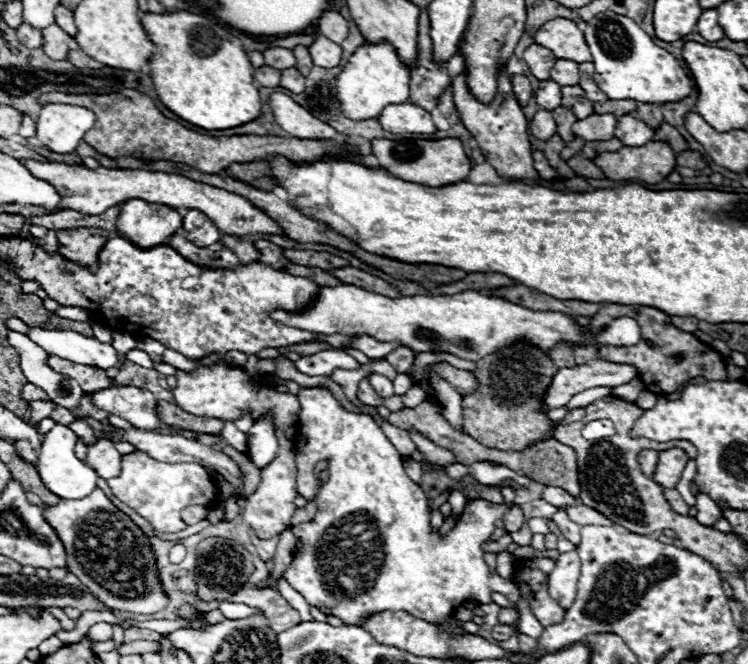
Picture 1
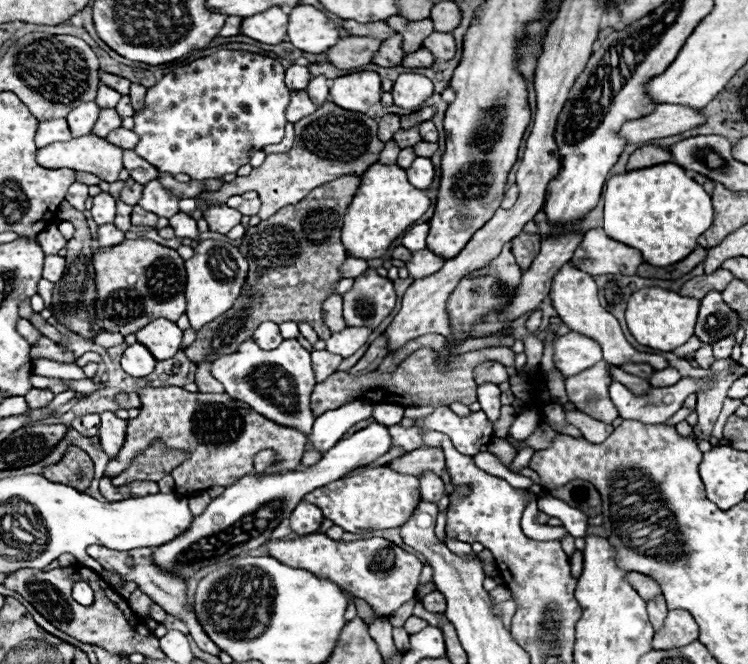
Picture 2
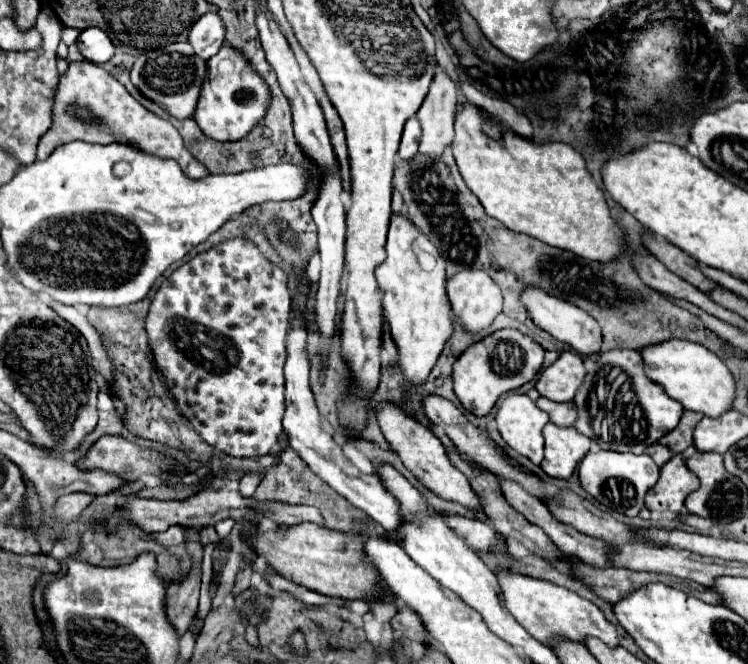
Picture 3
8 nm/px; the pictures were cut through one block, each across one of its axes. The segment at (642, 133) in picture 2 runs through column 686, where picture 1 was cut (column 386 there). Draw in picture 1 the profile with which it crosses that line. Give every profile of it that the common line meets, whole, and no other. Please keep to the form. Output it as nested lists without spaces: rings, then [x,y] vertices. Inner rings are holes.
[[[390,104],[378,116],[378,122],[384,130],[392,134],[434,134],[438,128],[432,120],[432,114],[416,104]]]

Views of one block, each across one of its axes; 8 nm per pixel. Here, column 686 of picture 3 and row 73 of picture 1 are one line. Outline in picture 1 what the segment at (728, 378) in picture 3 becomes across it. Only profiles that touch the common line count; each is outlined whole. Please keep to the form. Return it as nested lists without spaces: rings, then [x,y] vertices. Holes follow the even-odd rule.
[[[382,40],[378,44],[364,42],[358,50],[348,58],[344,70],[336,78],[338,98],[342,102],[342,112],[352,120],[368,120],[378,118],[378,112],[386,108],[386,104],[402,104],[410,94],[410,70],[396,54],[396,48]]]

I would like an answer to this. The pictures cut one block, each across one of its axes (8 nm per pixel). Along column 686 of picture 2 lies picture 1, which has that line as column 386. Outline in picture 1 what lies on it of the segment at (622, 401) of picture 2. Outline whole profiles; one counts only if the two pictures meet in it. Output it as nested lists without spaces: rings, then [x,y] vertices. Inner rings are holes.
[[[372,372],[368,378],[370,378],[372,388],[374,388],[380,396],[384,396],[384,398],[386,398],[386,396],[392,396],[392,394],[394,394],[394,390],[392,390],[392,382],[390,382],[386,376]]]

